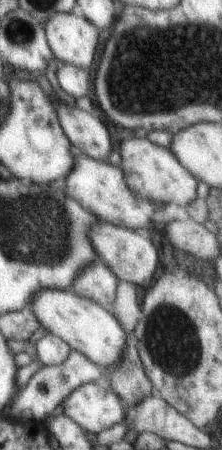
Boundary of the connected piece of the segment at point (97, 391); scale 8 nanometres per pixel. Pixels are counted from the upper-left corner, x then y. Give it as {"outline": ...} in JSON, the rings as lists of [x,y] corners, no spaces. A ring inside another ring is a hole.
{"outline":[[[98,383],[82,384],[66,396],[63,404],[64,414],[89,434],[102,432],[114,424],[120,424],[124,422],[124,416],[126,416],[126,406],[122,406],[122,400],[118,398],[118,394],[114,390],[99,386]]]}

